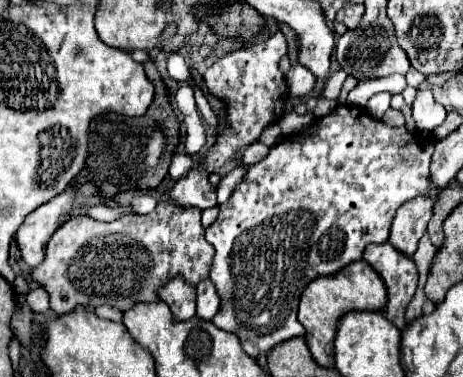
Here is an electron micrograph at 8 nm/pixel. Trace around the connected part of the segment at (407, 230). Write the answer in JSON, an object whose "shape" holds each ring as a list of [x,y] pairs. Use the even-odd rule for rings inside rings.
{"shape":[[[414,197],[406,201],[392,221],[388,243],[404,255],[412,257],[418,249],[420,237],[426,233],[426,225],[432,217],[432,207],[432,197]]]}

